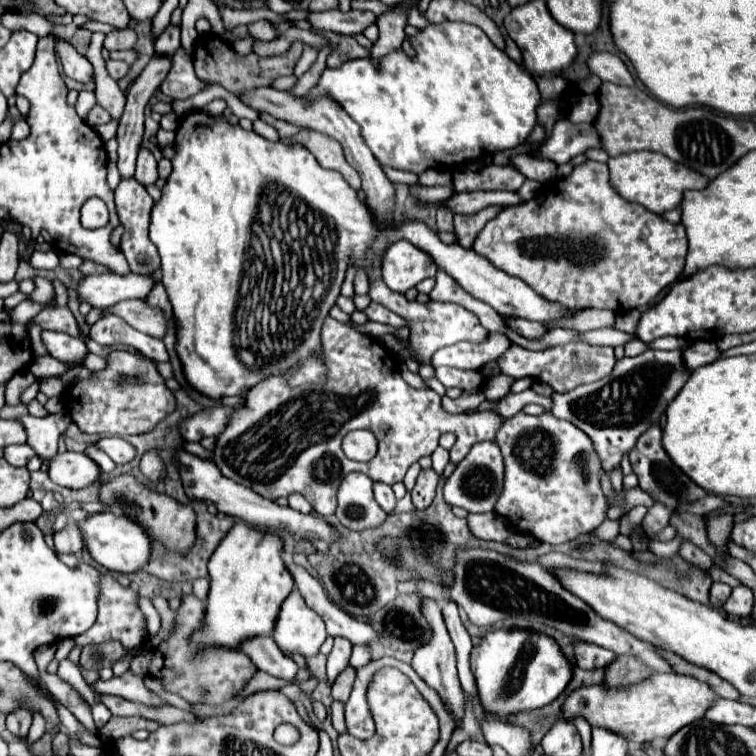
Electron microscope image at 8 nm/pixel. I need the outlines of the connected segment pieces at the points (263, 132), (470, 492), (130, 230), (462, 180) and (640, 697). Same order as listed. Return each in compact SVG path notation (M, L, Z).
M258 119L253 123L253 130L262 137L265 137L267 140L273 142L277 141L276 129L262 121L261 119Z
M479 441L471 447L467 457L455 467L451 477L445 481L443 497L453 507L463 507L469 513L487 513L493 511L499 491L503 487L503 455L495 441Z
M121 179L119 187L115 189L115 205L117 205L117 213L120 223L123 225L123 236L121 239L120 250L127 261L133 273L153 273L159 267L159 255L157 255L157 247L149 241L147 237L147 227L149 227L149 213L153 207L153 199L151 195L145 191L145 187L141 183L135 183L135 179Z
M489 165L481 171L467 171L453 175L455 191L517 191L525 183L525 175L515 171L511 165L499 167Z
M657 673L633 687L625 687L623 691L613 691L613 689L607 689L605 685L581 687L565 699L563 717L573 719L575 715L583 713L583 717L591 725L607 727L627 737L627 741L641 745L645 741L653 741L659 737L669 739L681 727L693 723L695 719L705 717L707 709L717 699L721 699L719 693L709 683L697 677L679 675L679 673Z

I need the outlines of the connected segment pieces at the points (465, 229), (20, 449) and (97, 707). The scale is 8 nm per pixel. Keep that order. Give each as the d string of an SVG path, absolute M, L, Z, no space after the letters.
M503 207L483 209L477 215L455 215L455 231L457 231L459 243L467 249L473 249L475 235L479 235L479 231L485 227L485 223L489 219L493 219L499 211L503 211Z
M9 445L5 449L5 459L13 467L25 467L31 457L35 457L35 451L31 447L27 447L27 445Z
M95 703L93 705L93 719L95 719L95 725L101 729L111 719L111 713L107 711L107 707L103 703Z

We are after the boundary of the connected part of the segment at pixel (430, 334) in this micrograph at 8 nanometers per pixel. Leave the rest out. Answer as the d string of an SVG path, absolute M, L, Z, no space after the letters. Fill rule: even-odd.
M373 281L371 283L371 291L369 297L375 303L381 303L383 307L391 309L393 313L397 313L399 317L403 317L407 321L409 327L409 339L407 339L407 347L399 351L399 359L405 363L407 359L417 359L419 363L431 363L431 355L439 349L439 347L447 347L453 343L461 343L461 341L469 341L469 343L483 343L483 339L489 337L487 329L479 323L479 319L467 311L465 307L457 305L457 303L441 303L441 301L429 301L429 303L419 303L419 301L407 301L405 295L395 293L391 289L385 287L383 281Z

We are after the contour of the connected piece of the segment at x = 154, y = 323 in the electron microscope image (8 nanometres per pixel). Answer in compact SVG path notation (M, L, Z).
M131 299L131 301L121 301L109 309L105 309L105 315L115 313L123 317L133 329L147 333L155 339L163 339L167 333L167 317L163 309L149 305L147 301L141 299Z

